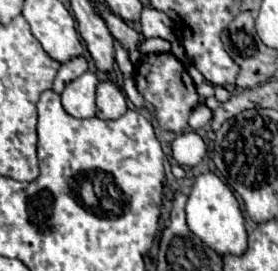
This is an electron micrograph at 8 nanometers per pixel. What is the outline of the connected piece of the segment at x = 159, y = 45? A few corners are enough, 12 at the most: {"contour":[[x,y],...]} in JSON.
{"contour":[[159,37],[143,39],[137,49],[147,53],[167,53],[169,41]]}

